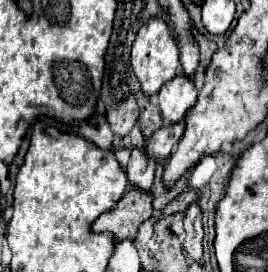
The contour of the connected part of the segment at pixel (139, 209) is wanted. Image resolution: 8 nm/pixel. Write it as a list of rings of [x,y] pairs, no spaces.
[[[130,187],[128,193],[122,195],[114,211],[104,213],[100,219],[94,221],[94,231],[110,231],[114,233],[116,241],[126,237],[136,239],[138,227],[150,219],[152,215],[152,193],[142,191],[138,187]]]

